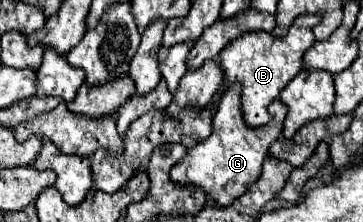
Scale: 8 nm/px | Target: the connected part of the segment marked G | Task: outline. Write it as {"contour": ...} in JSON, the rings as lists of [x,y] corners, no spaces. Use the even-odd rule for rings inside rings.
{"contour":[[[230,84],[226,92],[220,98],[218,110],[214,114],[212,134],[204,140],[200,140],[196,146],[188,148],[184,158],[172,168],[170,176],[176,184],[192,184],[196,188],[202,188],[210,200],[214,200],[218,206],[228,206],[228,202],[236,200],[240,194],[244,194],[246,186],[256,182],[262,172],[262,162],[268,156],[270,144],[280,138],[284,118],[286,118],[286,104],[280,100],[274,100],[270,104],[270,122],[258,128],[250,128],[244,122],[242,108],[240,108],[240,84]]]}

